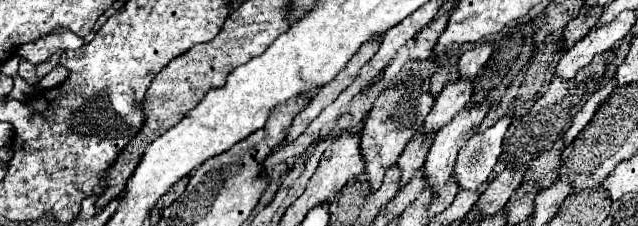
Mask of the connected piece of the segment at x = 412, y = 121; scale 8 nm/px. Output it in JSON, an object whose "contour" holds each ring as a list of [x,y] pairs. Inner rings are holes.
{"contour":[[[411,76],[407,82],[395,86],[393,90],[385,90],[373,104],[369,118],[363,124],[361,130],[361,156],[365,162],[365,176],[367,184],[371,186],[371,192],[375,192],[383,180],[383,174],[395,166],[397,156],[401,156],[405,144],[411,140],[411,136],[423,126],[425,116],[429,114],[435,98],[429,96],[429,80],[419,80]]]}

